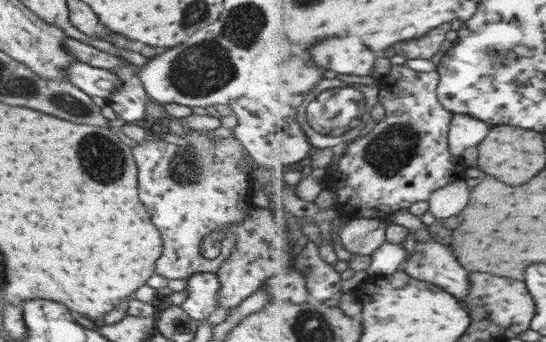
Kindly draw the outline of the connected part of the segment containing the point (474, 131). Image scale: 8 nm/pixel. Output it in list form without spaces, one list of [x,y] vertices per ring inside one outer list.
[[[456,115],[451,124],[449,142],[451,149],[457,156],[462,156],[468,148],[480,146],[490,134],[490,124],[478,120],[470,115]]]

